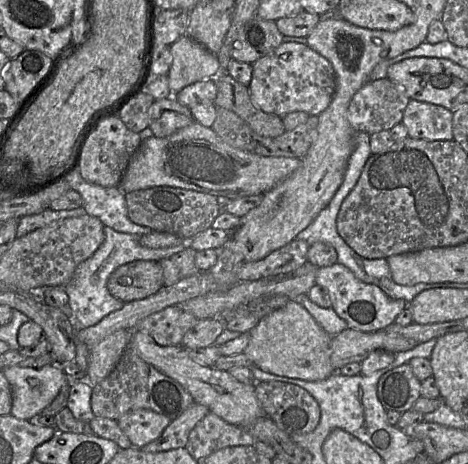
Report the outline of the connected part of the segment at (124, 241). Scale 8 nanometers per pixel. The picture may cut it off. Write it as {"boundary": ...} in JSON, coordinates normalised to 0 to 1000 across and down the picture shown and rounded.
{"boundary":[[[231,487],[222,489],[222,504],[222,522],[192,556],[165,573],[154,601],[137,619],[156,683],[177,705],[199,703],[237,672],[263,662],[265,651],[239,638],[229,623],[231,599],[250,575],[288,560],[365,558],[370,550],[402,530],[402,526],[385,526],[357,534],[316,534],[299,526],[299,506],[252,500]]]}

